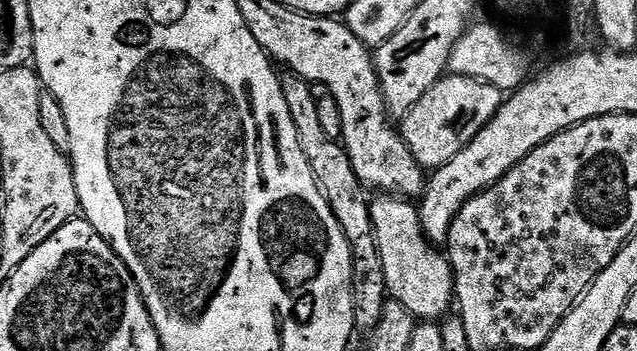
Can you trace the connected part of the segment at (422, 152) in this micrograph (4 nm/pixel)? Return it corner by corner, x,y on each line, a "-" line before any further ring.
460,74
444,76
425,92
425,96
421,96
421,100
417,100
417,104
413,104
408,114
402,115
403,142
424,171
434,172
449,164
449,160
453,160
453,156
457,156
461,148
471,143
473,136
477,136
481,128
485,128
487,121
504,101
504,91
493,84

